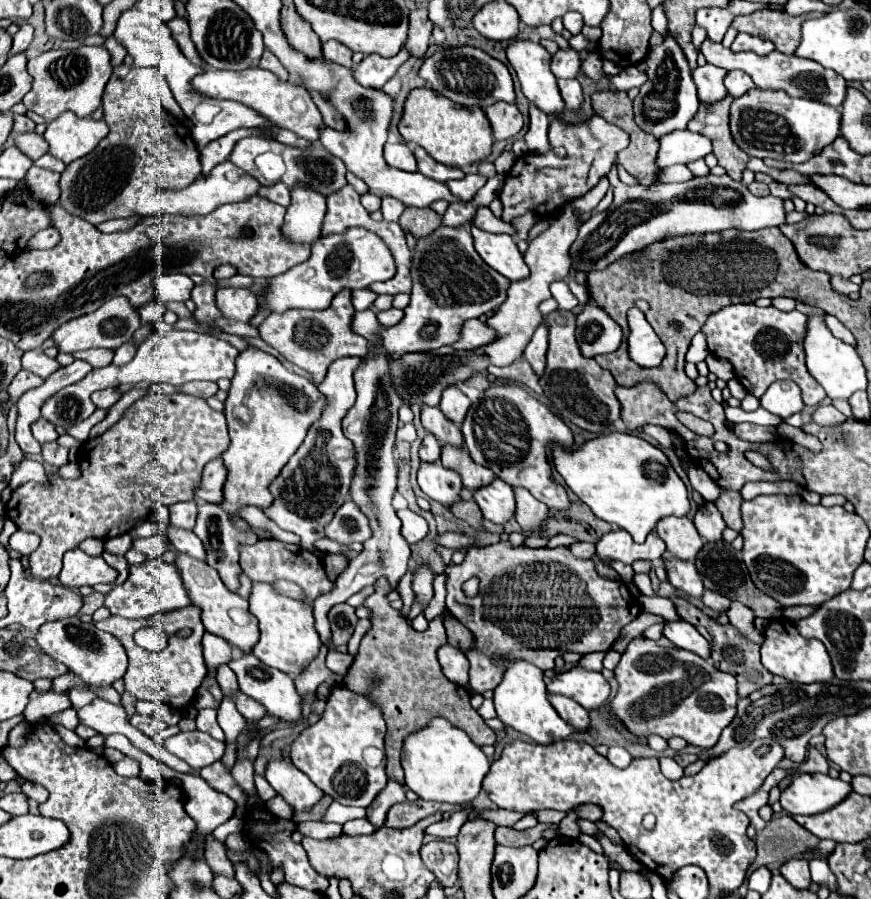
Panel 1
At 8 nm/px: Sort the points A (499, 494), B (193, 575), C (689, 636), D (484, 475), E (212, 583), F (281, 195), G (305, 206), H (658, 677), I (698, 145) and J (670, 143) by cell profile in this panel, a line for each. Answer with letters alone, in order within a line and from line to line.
A
B E
C
D
F
G
H
I J

